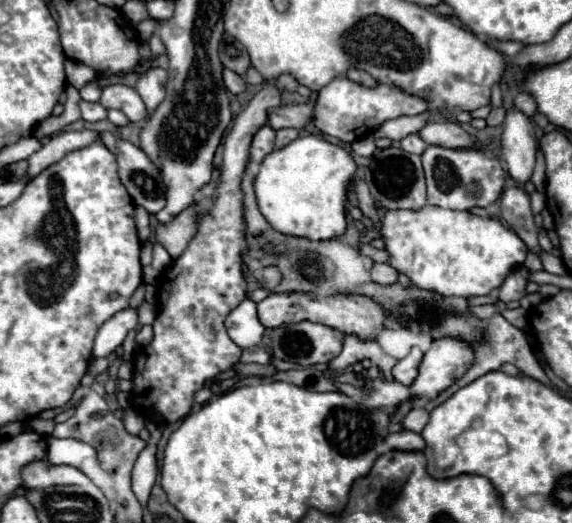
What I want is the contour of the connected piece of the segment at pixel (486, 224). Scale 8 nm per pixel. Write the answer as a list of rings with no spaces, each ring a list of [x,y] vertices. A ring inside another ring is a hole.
[[[435,205],[425,209],[385,211],[379,235],[389,253],[389,265],[405,273],[419,289],[441,295],[473,297],[489,295],[501,287],[505,277],[523,265],[529,249],[499,219],[483,219],[469,211],[453,211]]]

